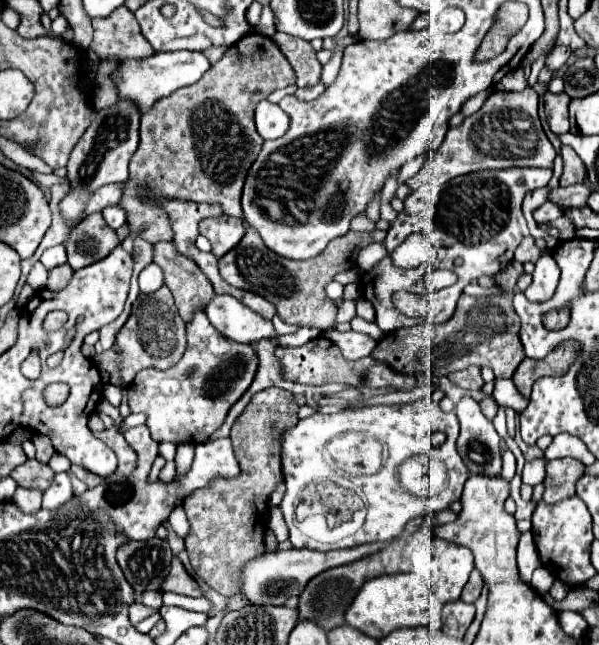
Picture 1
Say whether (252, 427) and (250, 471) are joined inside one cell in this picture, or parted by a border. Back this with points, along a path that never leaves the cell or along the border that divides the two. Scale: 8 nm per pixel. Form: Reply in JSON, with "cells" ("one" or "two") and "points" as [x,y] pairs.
{"cells":"one","points":[[253,450]]}

